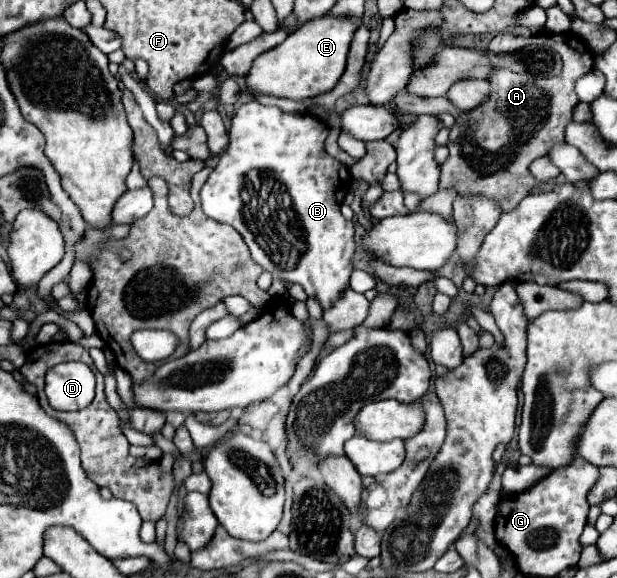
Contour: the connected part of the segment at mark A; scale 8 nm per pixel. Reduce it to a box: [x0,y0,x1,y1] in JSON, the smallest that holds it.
[439,33,593,211]

